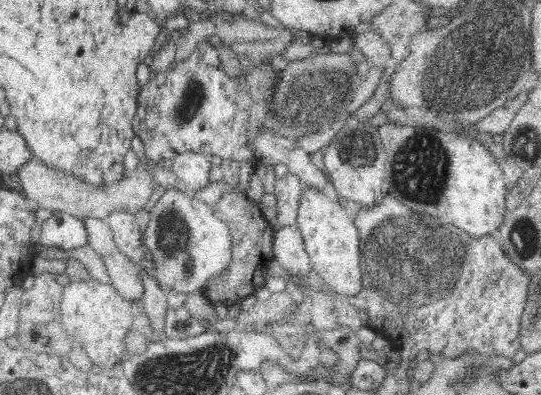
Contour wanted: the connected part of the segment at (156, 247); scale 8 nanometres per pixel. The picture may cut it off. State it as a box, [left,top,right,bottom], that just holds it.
[143,189,232,294]

